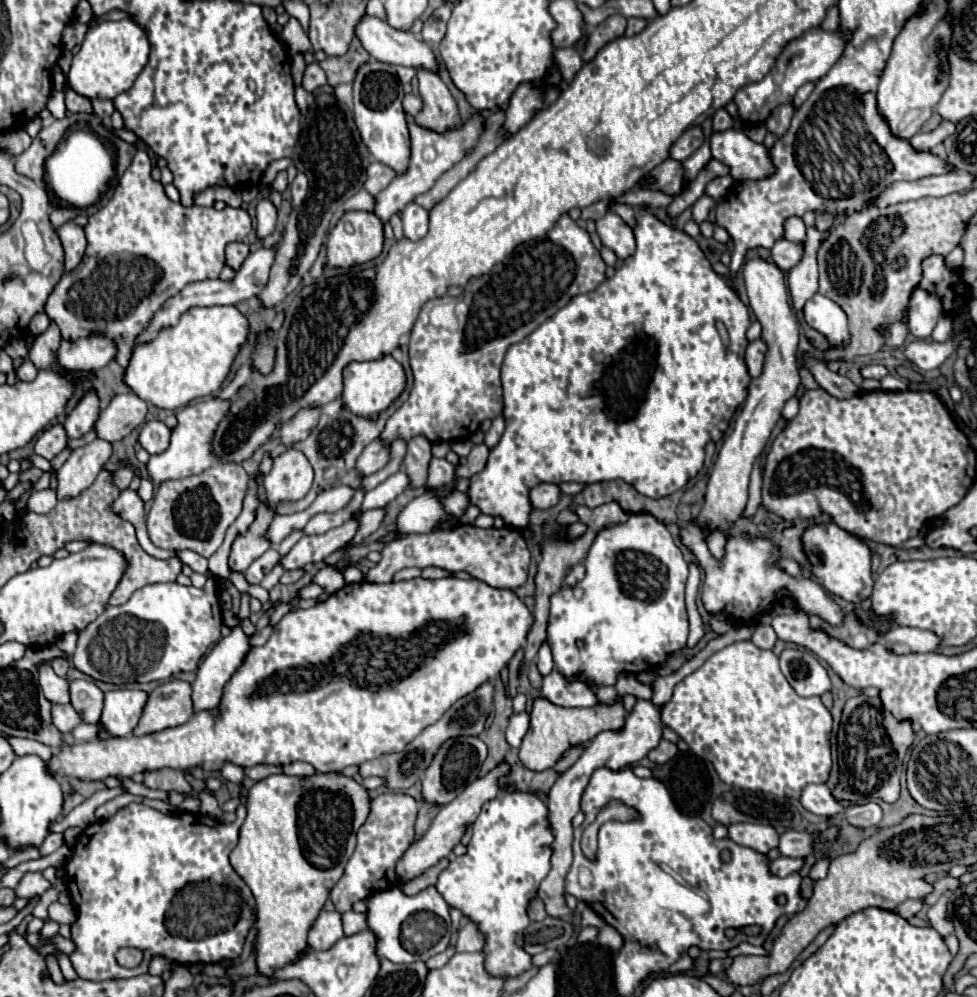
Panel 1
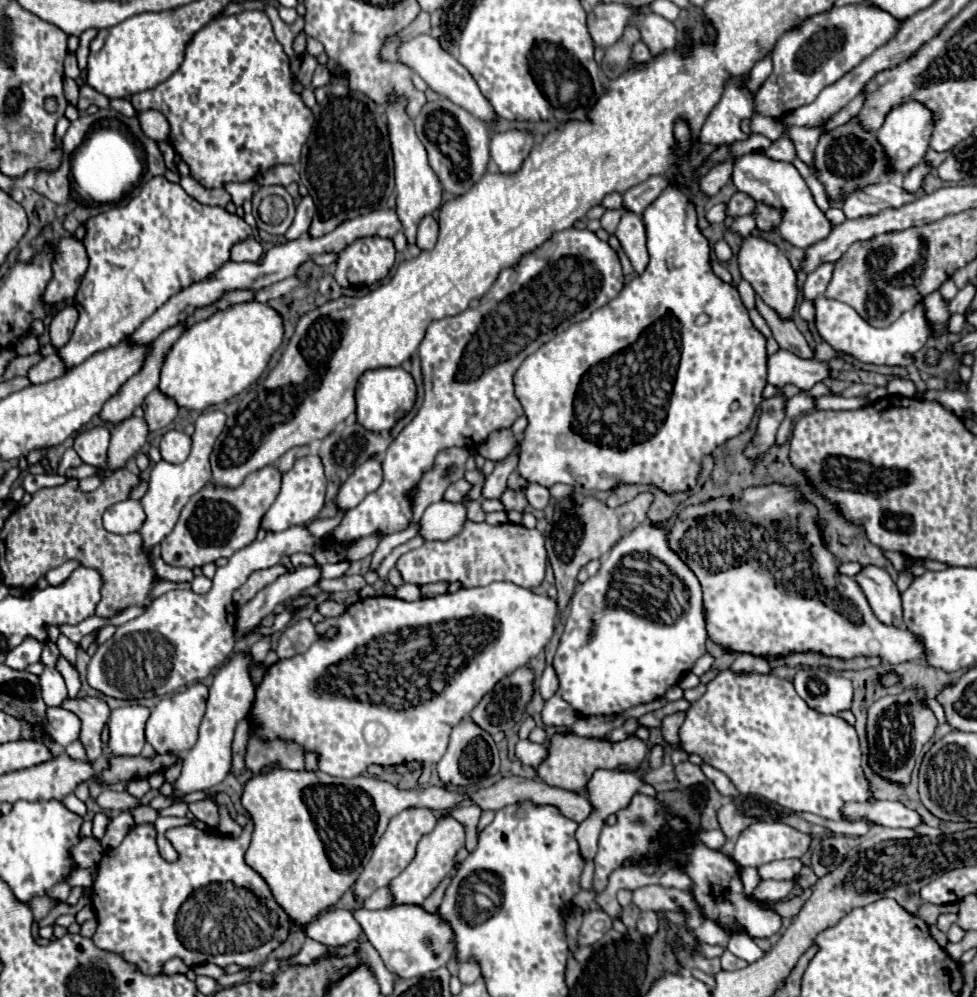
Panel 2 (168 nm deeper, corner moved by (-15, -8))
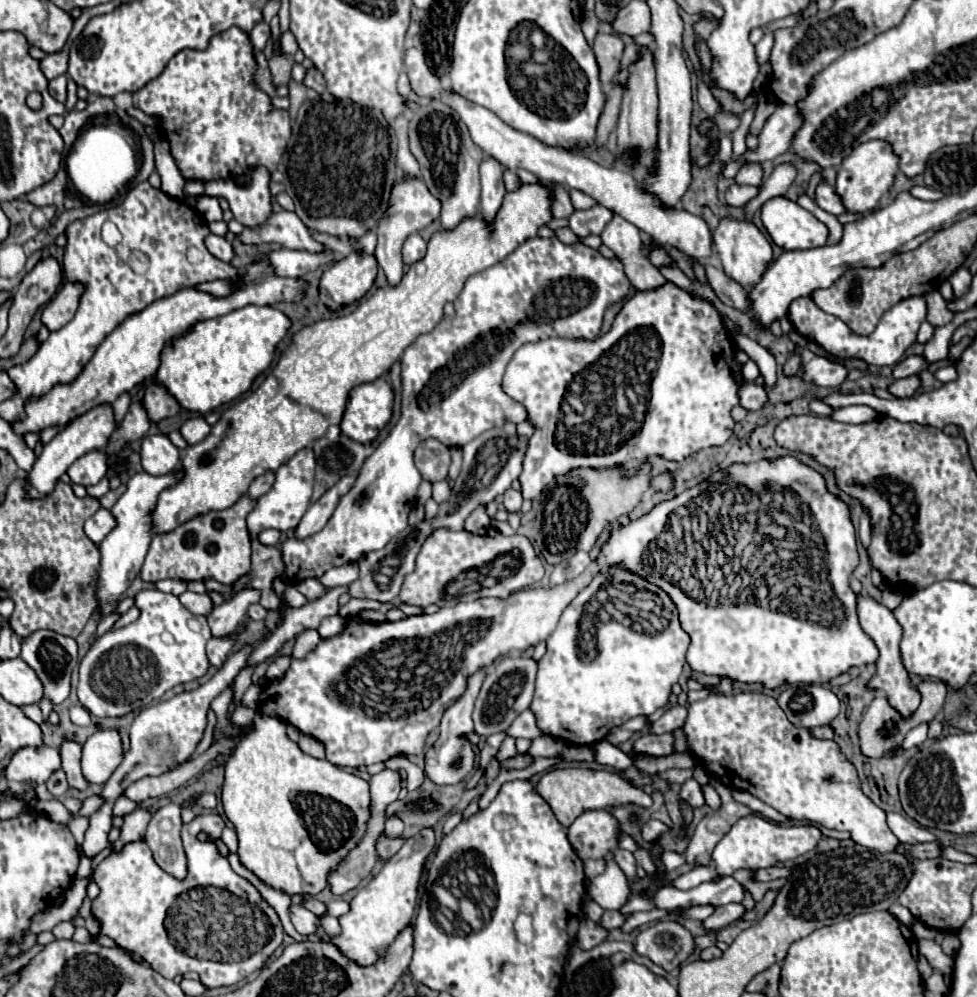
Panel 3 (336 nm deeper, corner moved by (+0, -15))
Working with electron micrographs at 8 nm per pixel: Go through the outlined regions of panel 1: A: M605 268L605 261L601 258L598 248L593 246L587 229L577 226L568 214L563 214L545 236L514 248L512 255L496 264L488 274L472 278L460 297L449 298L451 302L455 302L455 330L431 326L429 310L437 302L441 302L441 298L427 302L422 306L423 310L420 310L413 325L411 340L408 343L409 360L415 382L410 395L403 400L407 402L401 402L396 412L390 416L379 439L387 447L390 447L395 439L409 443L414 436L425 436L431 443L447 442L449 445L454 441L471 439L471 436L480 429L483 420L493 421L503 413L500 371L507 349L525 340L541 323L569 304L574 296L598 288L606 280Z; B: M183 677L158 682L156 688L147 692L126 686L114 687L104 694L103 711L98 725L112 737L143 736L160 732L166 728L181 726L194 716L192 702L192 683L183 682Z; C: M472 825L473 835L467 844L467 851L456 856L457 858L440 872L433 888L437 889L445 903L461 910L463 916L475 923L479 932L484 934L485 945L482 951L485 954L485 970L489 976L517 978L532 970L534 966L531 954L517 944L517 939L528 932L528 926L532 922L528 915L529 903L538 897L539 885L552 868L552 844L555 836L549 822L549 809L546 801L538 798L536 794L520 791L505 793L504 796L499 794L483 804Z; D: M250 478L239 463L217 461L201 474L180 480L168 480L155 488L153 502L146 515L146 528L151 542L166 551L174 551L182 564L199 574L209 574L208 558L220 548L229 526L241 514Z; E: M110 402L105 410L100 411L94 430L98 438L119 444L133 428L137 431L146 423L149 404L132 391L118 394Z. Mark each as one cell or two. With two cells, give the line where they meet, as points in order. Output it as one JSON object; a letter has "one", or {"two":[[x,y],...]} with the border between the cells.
{"A":"one","B":{"two":[[148,694],[139,719],[132,729],[132,734]]},"C":"one","D":{"two":[[175,552],[177,550],[190,549],[207,559]]},"E":"one"}

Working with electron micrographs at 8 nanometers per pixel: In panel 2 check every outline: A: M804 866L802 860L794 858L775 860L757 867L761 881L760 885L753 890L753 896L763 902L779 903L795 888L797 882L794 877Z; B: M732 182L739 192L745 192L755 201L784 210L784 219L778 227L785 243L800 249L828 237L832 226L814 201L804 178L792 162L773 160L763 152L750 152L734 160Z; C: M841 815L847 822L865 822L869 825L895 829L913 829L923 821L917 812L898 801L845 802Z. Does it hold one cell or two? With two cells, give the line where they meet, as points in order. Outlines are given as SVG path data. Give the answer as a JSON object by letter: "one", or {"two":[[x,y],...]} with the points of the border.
{"A":{"two":[[793,878],[767,878],[761,880]]},"B":"one","C":"one"}

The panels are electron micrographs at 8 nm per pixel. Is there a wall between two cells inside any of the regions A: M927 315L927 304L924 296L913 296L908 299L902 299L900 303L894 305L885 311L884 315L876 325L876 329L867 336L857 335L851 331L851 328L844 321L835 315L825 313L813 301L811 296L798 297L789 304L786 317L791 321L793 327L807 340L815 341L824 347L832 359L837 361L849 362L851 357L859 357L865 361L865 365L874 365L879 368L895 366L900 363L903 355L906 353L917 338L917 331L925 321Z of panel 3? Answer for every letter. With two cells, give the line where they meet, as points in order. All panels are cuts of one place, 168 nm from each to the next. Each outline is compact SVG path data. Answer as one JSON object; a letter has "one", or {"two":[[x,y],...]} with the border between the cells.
{"A":"one"}

